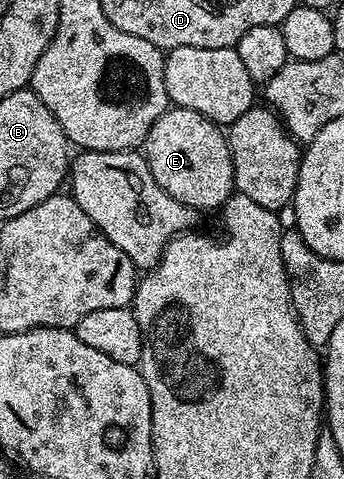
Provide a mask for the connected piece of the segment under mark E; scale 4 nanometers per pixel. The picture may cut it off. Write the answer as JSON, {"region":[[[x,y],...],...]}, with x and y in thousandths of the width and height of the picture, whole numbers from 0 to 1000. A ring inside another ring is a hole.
{"region":[[[529,223],[500,225],[456,257],[456,265],[445,265],[422,305],[422,326],[445,374],[468,382],[480,407],[515,415],[515,424],[526,424],[549,441],[625,436],[657,420],[686,418],[695,403],[689,319],[663,263],[651,255],[608,248],[608,240],[584,240],[584,232]]]}

